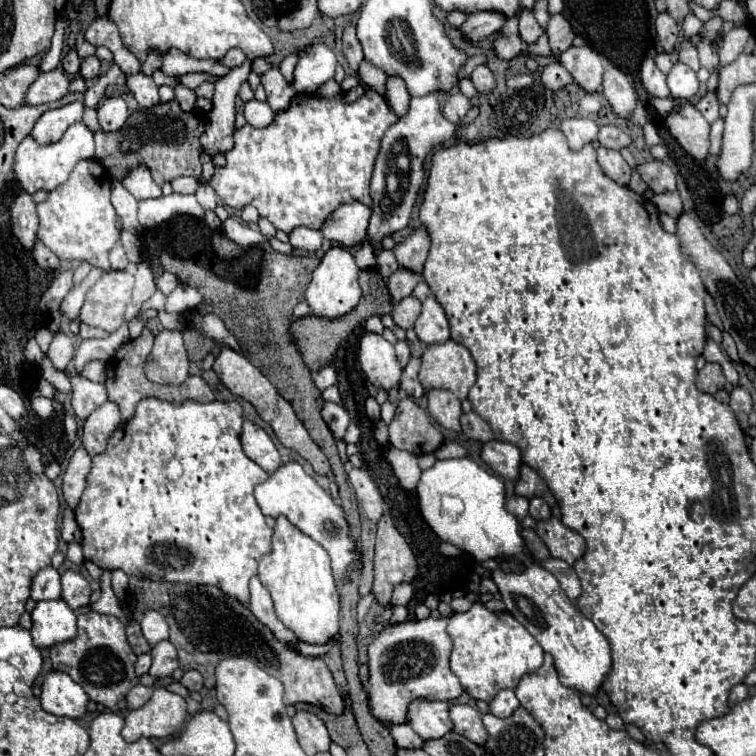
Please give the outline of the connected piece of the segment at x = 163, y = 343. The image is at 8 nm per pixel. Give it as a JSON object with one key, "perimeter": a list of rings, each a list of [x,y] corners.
{"perimeter":[[[163,329],[155,335],[153,351],[145,363],[145,375],[149,381],[161,385],[181,385],[189,377],[189,357],[181,331]]]}

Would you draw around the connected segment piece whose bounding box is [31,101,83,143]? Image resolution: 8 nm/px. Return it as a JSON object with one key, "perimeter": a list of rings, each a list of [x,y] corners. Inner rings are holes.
{"perimeter":[[[81,101],[69,103],[65,107],[43,113],[31,135],[33,139],[37,139],[37,143],[57,143],[57,139],[61,139],[61,135],[69,129],[69,125],[81,121],[81,117],[83,117],[83,103]]]}

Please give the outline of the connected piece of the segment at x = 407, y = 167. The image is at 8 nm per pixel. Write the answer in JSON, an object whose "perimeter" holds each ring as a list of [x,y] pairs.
{"perimeter":[[[431,91],[423,97],[411,97],[411,107],[407,115],[399,117],[385,133],[381,141],[381,149],[375,161],[373,177],[371,177],[371,219],[367,227],[367,241],[373,247],[373,253],[379,255],[383,251],[381,241],[395,231],[403,229],[409,223],[411,209],[417,199],[417,191],[423,183],[423,161],[433,145],[447,141],[455,133],[457,125],[447,121],[439,107],[439,91]]]}

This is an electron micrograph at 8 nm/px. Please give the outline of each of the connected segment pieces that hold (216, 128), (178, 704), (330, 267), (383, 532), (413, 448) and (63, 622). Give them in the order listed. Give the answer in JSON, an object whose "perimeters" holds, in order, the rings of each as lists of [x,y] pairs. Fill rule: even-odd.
{"perimeters":[[[[251,59],[243,65],[231,69],[229,75],[217,79],[213,109],[207,115],[207,125],[201,135],[201,147],[211,157],[217,153],[227,153],[233,147],[233,131],[235,131],[235,99],[241,83],[251,73]]],[[[157,687],[153,691],[153,697],[141,709],[135,709],[125,717],[125,727],[121,735],[129,743],[141,737],[171,737],[183,725],[185,715],[185,699],[169,693],[163,687]]],[[[331,247],[321,259],[319,267],[313,271],[313,279],[305,293],[305,301],[311,313],[321,315],[323,319],[335,319],[335,317],[347,315],[359,303],[359,297],[361,297],[357,275],[359,275],[359,267],[355,265],[353,255],[343,247]]],[[[383,515],[377,525],[377,543],[375,543],[375,581],[373,595],[379,605],[387,605],[391,601],[393,583],[389,581],[391,571],[403,571],[403,581],[413,581],[417,575],[417,561],[403,539],[403,535],[395,529],[391,515]]],[[[405,397],[399,401],[395,419],[389,425],[389,443],[397,449],[425,455],[435,453],[443,445],[443,435],[431,423],[425,409],[421,409],[411,397]]],[[[63,599],[37,601],[31,619],[33,619],[33,627],[31,627],[33,643],[39,649],[53,647],[77,635],[75,613],[69,609],[69,605]]]]}

